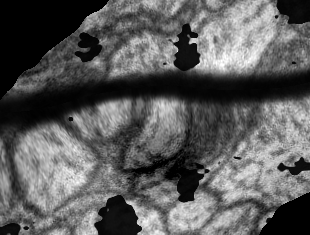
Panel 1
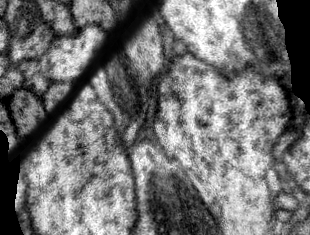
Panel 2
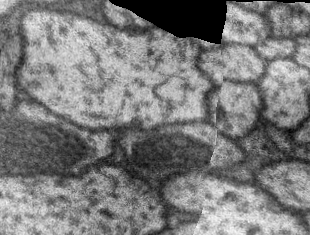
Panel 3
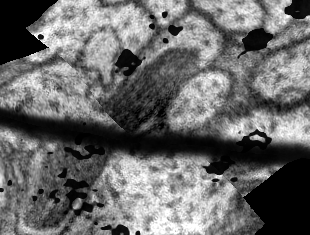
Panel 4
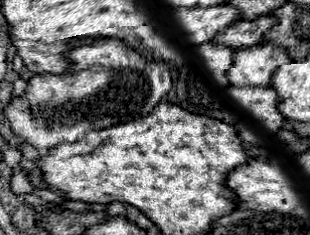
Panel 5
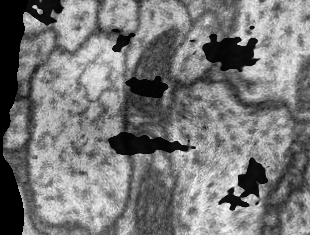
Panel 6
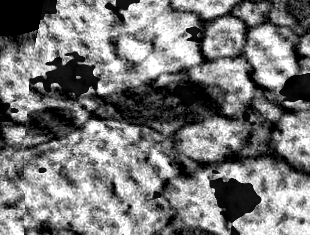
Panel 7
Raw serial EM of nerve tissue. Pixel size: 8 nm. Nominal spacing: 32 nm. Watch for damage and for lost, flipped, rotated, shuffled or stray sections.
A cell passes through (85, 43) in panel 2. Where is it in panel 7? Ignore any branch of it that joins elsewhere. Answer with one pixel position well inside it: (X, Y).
(272, 50)

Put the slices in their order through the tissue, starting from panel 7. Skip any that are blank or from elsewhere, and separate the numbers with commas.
7, 5, 4, 6, 3, 1, 2

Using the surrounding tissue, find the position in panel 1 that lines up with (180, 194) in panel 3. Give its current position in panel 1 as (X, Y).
(165, 121)

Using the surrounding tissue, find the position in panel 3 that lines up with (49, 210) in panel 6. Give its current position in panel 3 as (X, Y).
(38, 24)

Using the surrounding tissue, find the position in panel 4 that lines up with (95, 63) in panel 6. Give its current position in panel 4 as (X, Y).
(111, 34)

